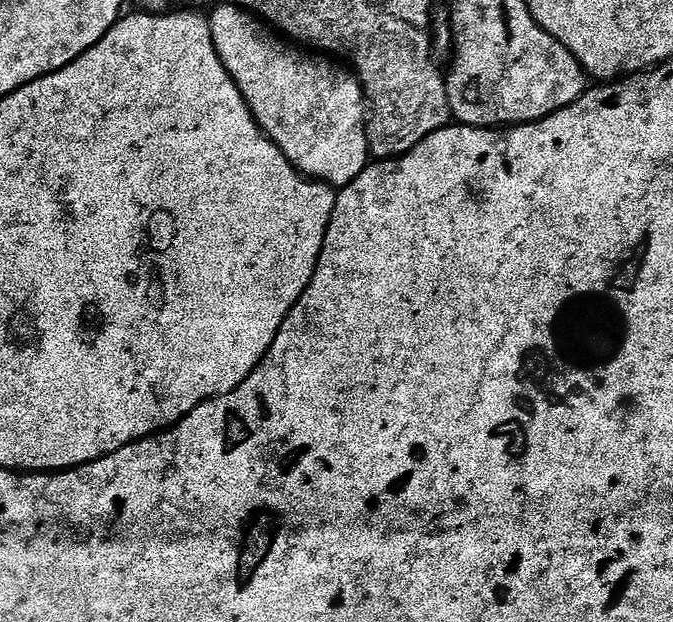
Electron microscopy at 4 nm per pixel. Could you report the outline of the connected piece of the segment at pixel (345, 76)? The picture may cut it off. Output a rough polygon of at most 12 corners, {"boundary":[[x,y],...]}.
{"boundary":[[234,2],[214,50],[256,125],[337,190],[370,163],[364,91]]}

